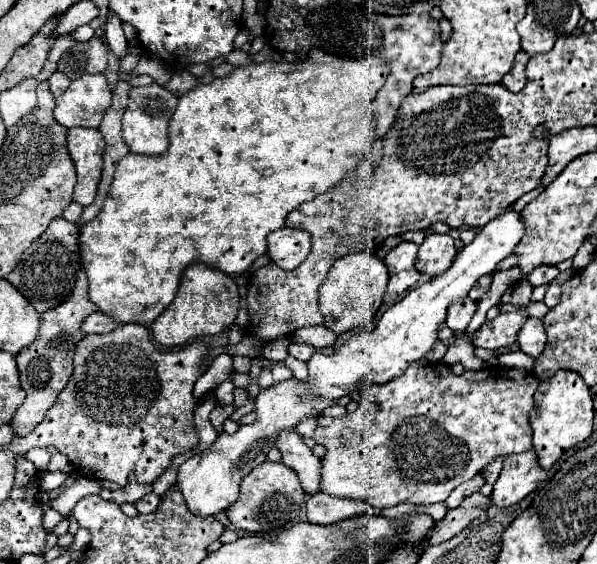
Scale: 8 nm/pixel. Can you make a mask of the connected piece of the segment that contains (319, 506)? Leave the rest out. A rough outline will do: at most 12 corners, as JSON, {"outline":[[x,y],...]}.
{"outline":[[318,492],[306,502],[312,524],[374,516],[364,500]]}

